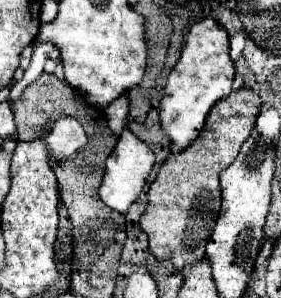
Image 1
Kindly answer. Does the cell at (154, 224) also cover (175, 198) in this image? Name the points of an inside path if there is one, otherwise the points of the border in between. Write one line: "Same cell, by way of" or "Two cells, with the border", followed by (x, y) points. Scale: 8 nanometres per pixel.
Same cell, by way of (169, 212)

